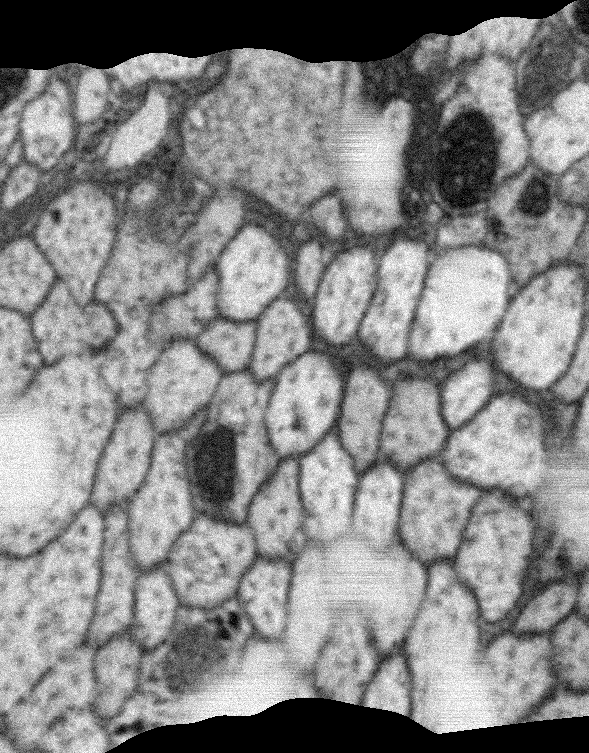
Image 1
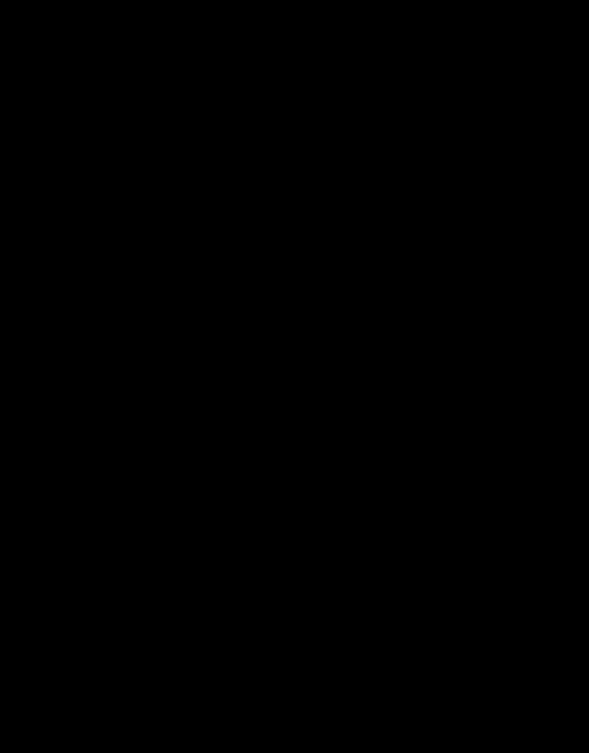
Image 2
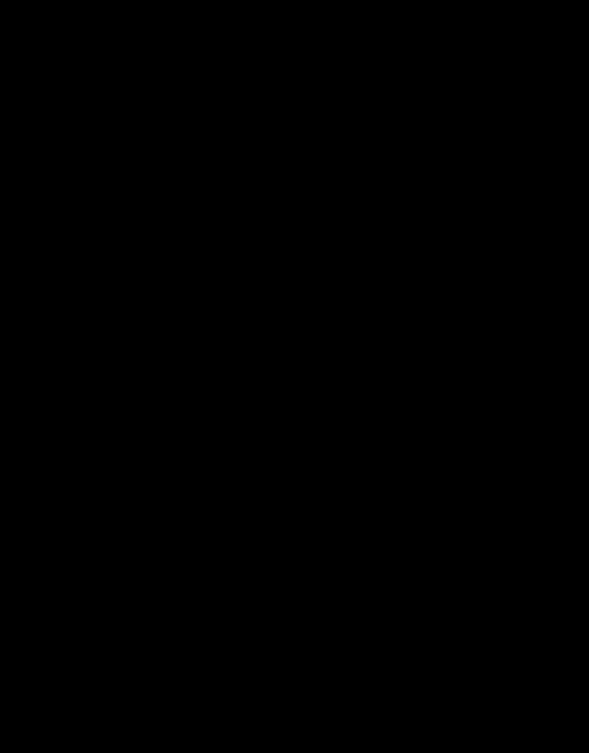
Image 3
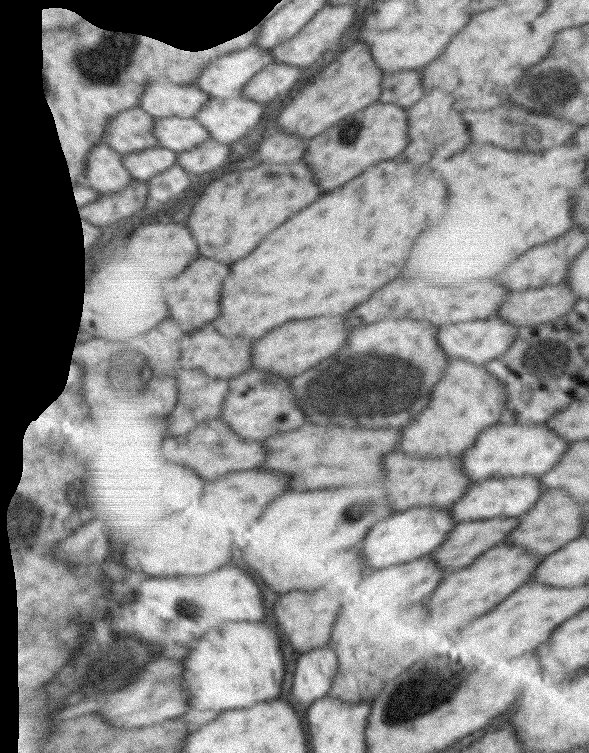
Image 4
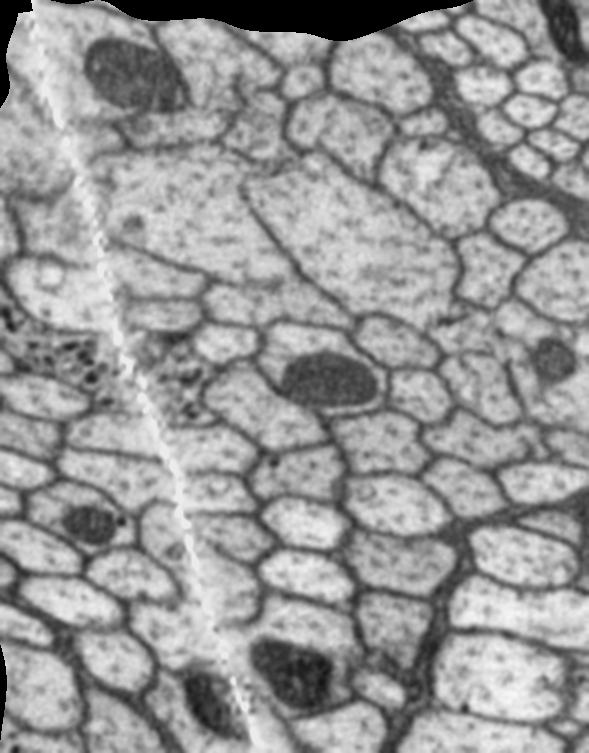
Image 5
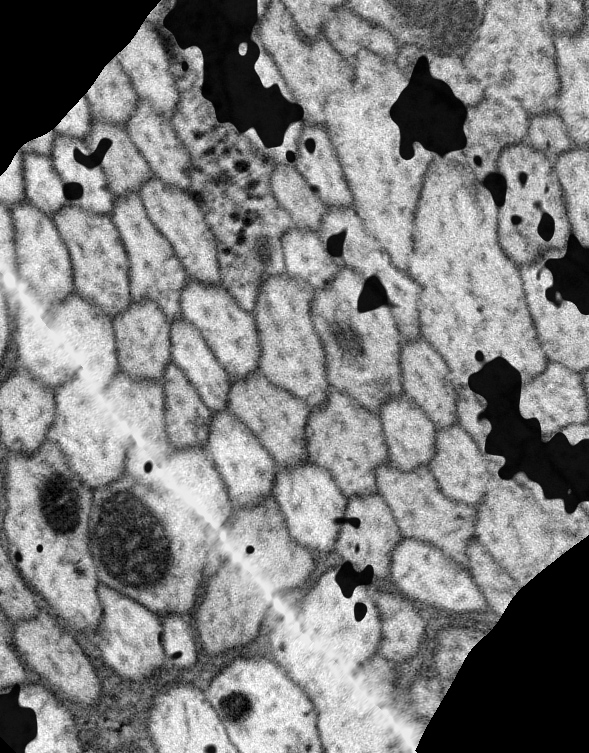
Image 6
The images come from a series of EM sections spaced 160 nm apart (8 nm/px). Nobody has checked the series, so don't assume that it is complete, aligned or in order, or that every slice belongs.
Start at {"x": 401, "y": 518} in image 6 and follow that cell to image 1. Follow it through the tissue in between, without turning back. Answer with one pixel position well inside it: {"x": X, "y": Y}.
{"x": 232, "y": 345}

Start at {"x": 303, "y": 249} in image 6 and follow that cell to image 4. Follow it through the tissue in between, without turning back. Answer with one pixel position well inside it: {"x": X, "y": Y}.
{"x": 474, "y": 342}

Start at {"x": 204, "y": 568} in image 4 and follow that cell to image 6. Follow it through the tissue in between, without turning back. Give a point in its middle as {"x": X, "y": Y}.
{"x": 334, "y": 603}

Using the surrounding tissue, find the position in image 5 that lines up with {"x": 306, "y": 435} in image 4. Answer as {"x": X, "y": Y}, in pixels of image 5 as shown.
{"x": 368, "y": 414}

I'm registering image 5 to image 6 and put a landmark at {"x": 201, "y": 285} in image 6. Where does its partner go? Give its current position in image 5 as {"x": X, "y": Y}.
{"x": 190, "y": 449}

